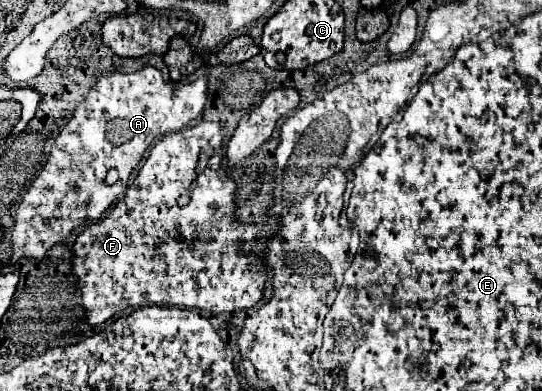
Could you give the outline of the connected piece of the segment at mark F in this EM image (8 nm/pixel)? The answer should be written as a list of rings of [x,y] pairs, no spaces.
[[[201,122],[197,126],[167,134],[153,146],[135,182],[127,188],[123,200],[109,210],[109,216],[89,224],[85,232],[79,234],[73,246],[75,254],[71,272],[77,276],[77,284],[83,294],[85,320],[91,328],[113,318],[117,312],[137,306],[187,306],[221,314],[247,310],[263,298],[267,276],[263,278],[261,274],[259,278],[259,262],[255,262],[257,256],[245,256],[243,248],[247,242],[259,238],[265,224],[241,224],[237,220],[235,182],[231,182],[229,172],[223,168],[223,140],[225,132],[217,122]]]

